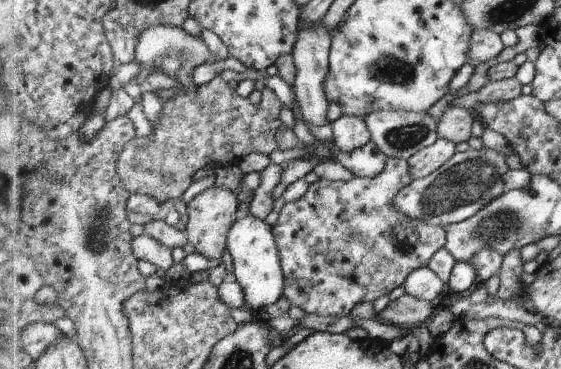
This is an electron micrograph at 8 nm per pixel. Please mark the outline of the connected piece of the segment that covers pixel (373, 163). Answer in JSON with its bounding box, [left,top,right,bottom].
[335,142,387,177]

